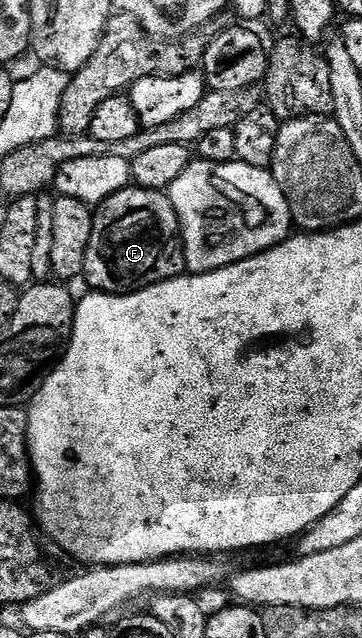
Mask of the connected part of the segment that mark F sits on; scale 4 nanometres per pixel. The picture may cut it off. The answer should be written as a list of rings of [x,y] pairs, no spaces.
[[[129,185],[124,190],[114,193],[105,203],[99,204],[95,212],[96,220],[94,229],[90,233],[90,245],[86,249],[86,265],[84,266],[83,278],[88,279],[88,283],[93,292],[103,293],[106,295],[131,295],[134,291],[141,291],[147,287],[153,287],[155,283],[164,283],[167,279],[176,279],[179,275],[185,274],[184,266],[184,238],[180,235],[180,222],[178,213],[174,205],[168,200],[167,194],[162,191],[147,191],[144,187]]]

